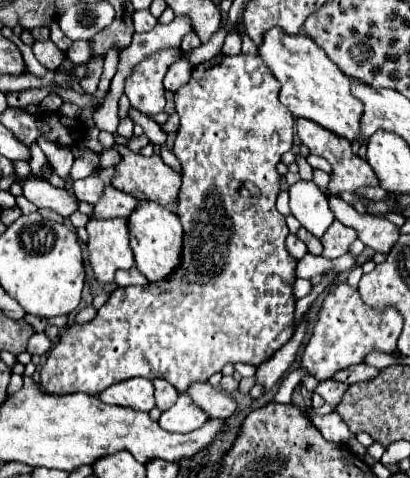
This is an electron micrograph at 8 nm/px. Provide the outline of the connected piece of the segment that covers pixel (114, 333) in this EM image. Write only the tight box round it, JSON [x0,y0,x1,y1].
[40,55,298,395]

